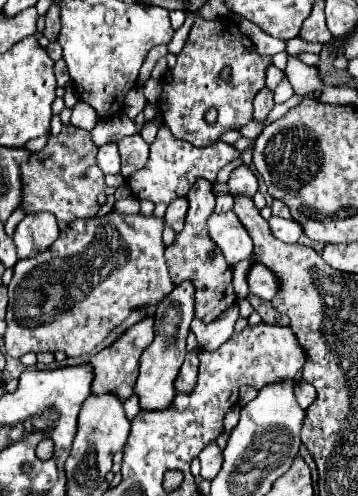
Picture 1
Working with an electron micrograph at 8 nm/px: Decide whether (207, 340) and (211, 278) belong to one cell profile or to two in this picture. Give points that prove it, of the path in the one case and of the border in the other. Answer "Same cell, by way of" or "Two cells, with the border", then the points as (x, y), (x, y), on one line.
Two cells, with the border (195, 318), (201, 319), (204, 323), (211, 323), (227, 312), (237, 300)

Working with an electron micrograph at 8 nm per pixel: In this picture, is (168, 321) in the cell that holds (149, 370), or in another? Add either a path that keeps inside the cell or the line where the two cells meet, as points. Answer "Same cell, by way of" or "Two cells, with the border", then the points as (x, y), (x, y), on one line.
Same cell, by way of (158, 348)

